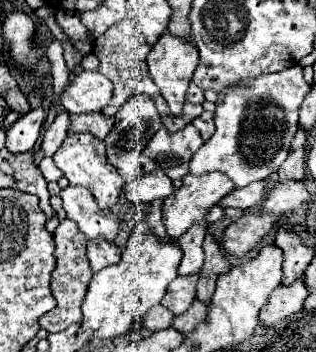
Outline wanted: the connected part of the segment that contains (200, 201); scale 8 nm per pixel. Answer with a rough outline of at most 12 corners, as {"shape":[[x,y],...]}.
{"shape":[[220,172],[186,174],[164,200],[166,234],[178,240],[230,194]]}

